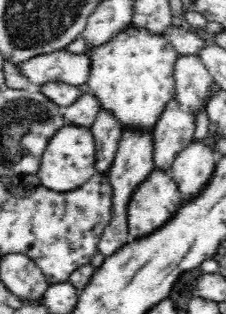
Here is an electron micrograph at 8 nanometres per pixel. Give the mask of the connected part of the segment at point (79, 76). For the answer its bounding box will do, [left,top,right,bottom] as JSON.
[18,49,92,88]

